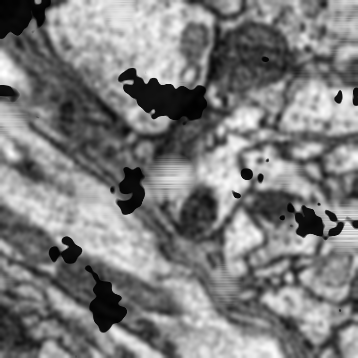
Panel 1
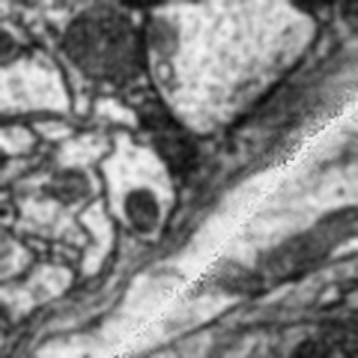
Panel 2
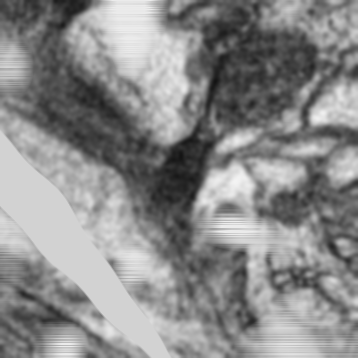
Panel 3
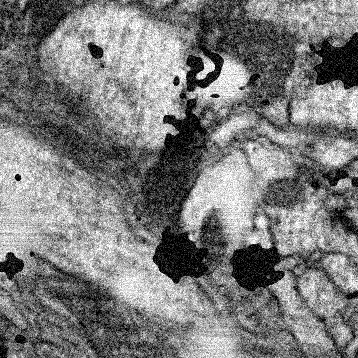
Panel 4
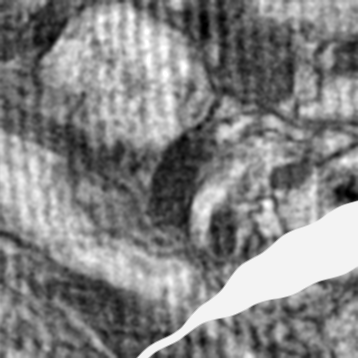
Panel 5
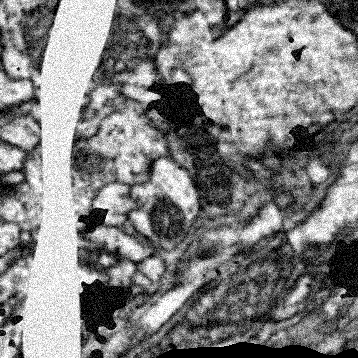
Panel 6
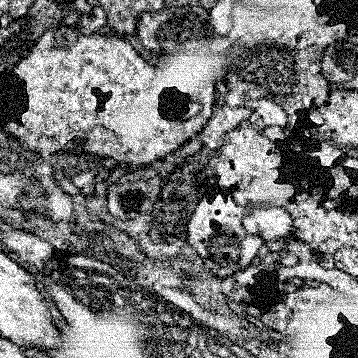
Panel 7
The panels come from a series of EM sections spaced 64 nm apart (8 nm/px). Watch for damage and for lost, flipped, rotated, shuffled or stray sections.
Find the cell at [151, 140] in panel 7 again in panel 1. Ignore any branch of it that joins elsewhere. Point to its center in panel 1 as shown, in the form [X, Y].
[129, 49]

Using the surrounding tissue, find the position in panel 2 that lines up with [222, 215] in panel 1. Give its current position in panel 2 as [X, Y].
[115, 200]

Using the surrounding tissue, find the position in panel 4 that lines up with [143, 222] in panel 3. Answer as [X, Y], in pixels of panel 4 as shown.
[145, 219]

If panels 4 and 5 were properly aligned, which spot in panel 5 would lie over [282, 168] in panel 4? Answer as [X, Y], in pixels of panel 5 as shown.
[290, 155]

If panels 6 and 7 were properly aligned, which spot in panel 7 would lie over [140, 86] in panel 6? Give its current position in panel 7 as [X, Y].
[240, 108]

